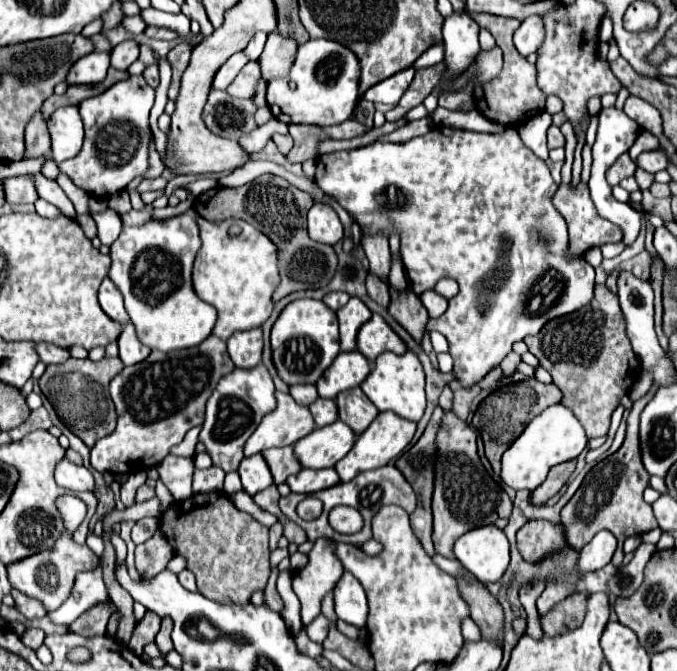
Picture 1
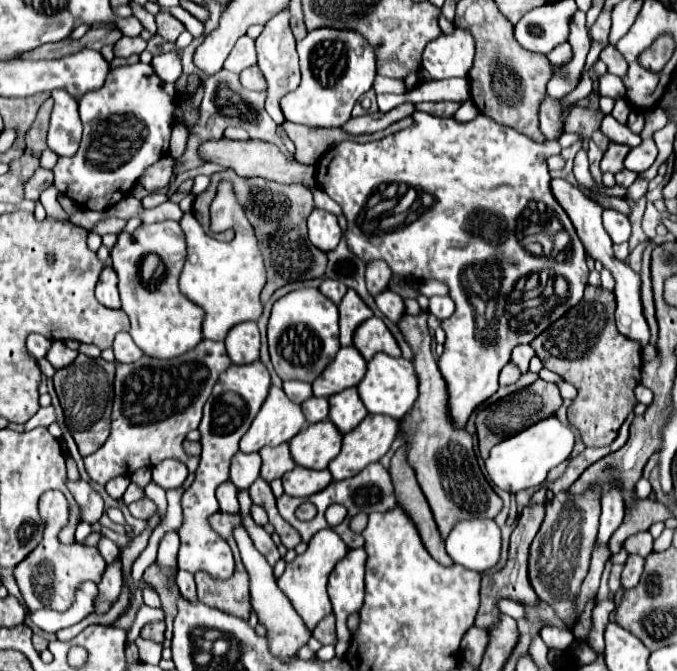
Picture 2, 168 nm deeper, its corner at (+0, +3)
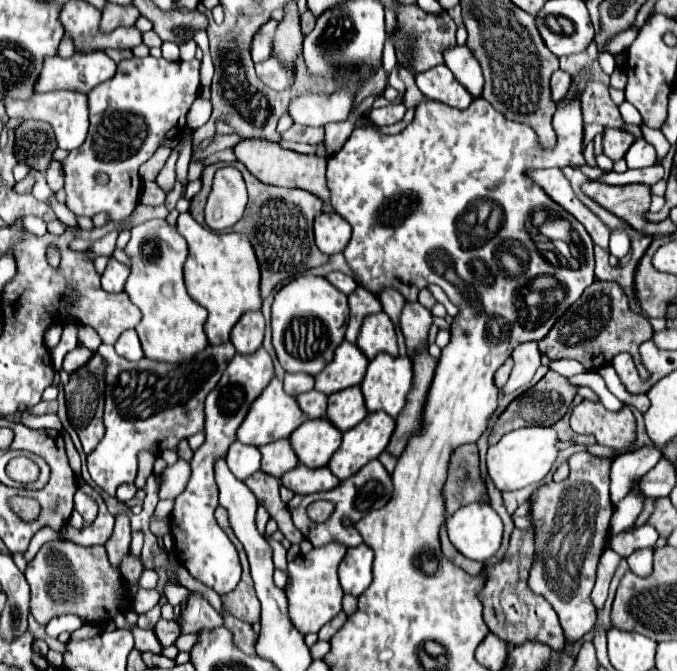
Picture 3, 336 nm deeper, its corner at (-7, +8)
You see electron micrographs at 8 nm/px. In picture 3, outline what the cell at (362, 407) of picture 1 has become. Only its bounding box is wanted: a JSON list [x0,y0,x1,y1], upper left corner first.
[328,386,368,432]

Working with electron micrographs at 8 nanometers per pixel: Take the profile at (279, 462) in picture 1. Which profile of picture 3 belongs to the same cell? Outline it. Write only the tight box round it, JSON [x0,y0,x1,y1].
[258,440,298,478]

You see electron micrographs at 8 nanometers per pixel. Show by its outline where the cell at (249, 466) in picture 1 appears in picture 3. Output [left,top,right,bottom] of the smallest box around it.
[226,442,262,480]

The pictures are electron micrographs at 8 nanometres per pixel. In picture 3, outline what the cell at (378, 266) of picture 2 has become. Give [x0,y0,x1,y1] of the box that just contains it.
[378,288,404,324]

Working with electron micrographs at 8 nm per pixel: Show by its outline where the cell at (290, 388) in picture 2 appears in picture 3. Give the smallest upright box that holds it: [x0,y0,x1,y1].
[284,374,314,396]

